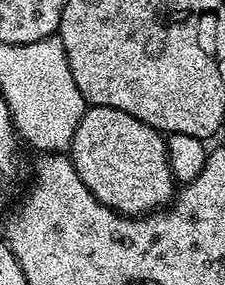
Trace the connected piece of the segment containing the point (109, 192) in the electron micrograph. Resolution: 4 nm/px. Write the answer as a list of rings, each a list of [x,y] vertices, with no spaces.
[[[88,106],[81,117],[81,125],[77,125],[77,133],[73,133],[69,158],[81,181],[85,181],[85,189],[89,189],[89,193],[93,193],[93,197],[97,197],[101,205],[118,211],[120,215],[142,217],[158,211],[171,202],[177,191],[177,184],[167,161],[166,138],[149,125],[137,121],[137,117],[121,113],[121,109]]]

